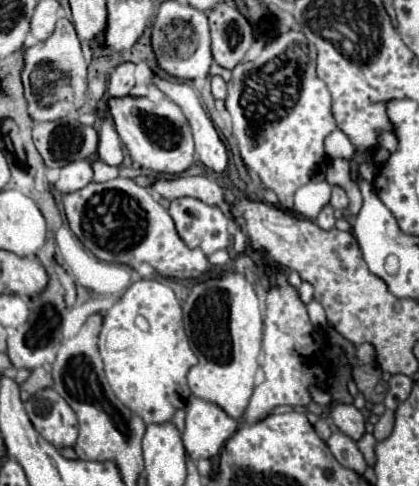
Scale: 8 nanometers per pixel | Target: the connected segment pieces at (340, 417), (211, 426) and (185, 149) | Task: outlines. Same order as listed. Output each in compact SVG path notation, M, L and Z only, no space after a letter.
M334 402L332 410L330 410L330 418L352 440L362 438L362 434L364 434L364 416L356 406Z
M192 398L186 410L182 442L194 462L202 458L214 458L220 454L222 446L236 432L236 428L238 422L226 416L218 406L200 398Z
M112 98L108 100L110 114L114 118L116 130L126 144L130 158L140 166L152 172L162 174L182 174L194 164L194 138L186 116L174 102L168 98L160 102L152 102L148 98Z

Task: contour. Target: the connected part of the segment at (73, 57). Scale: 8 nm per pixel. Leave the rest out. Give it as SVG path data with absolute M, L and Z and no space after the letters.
M60 18L55 27L54 34L48 40L38 42L24 51L26 66L22 70L22 82L24 96L28 100L28 112L34 122L64 118L68 112L80 110L86 102L88 64L82 54L80 40L68 18Z

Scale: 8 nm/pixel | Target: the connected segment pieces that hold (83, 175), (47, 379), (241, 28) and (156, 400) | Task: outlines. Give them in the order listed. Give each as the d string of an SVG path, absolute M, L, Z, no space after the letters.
M78 160L78 162L70 162L62 168L60 172L60 180L56 182L56 188L66 194L66 192L74 192L84 188L86 184L92 182L92 166L88 160Z
M36 368L36 370L32 370L30 378L20 386L22 400L28 400L32 394L36 394L38 390L48 388L48 386L52 386L52 376L50 376L44 368Z
M214 6L208 12L212 32L212 56L218 66L232 70L252 46L252 28L236 6Z
M156 280L134 282L104 314L100 354L112 392L146 424L168 422L178 408L186 406L190 398L186 376L198 358L190 350L182 324L182 306L172 288Z

